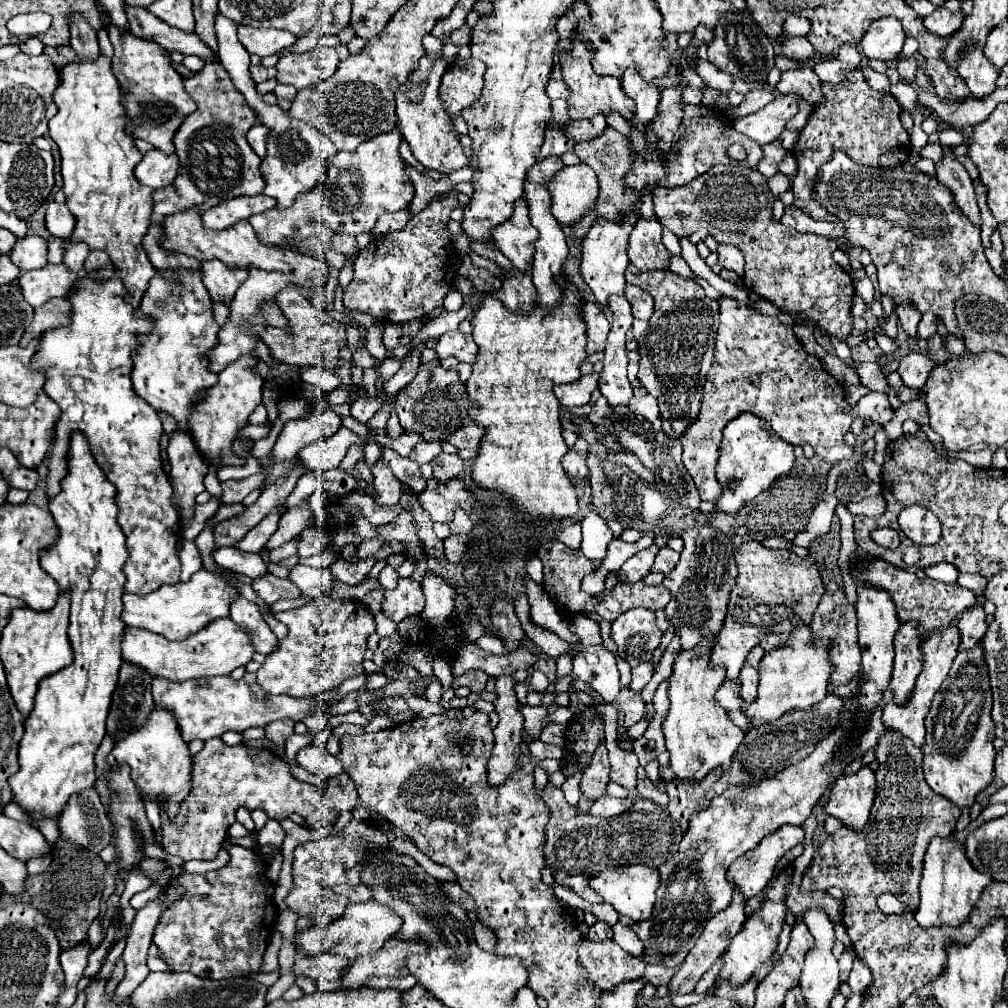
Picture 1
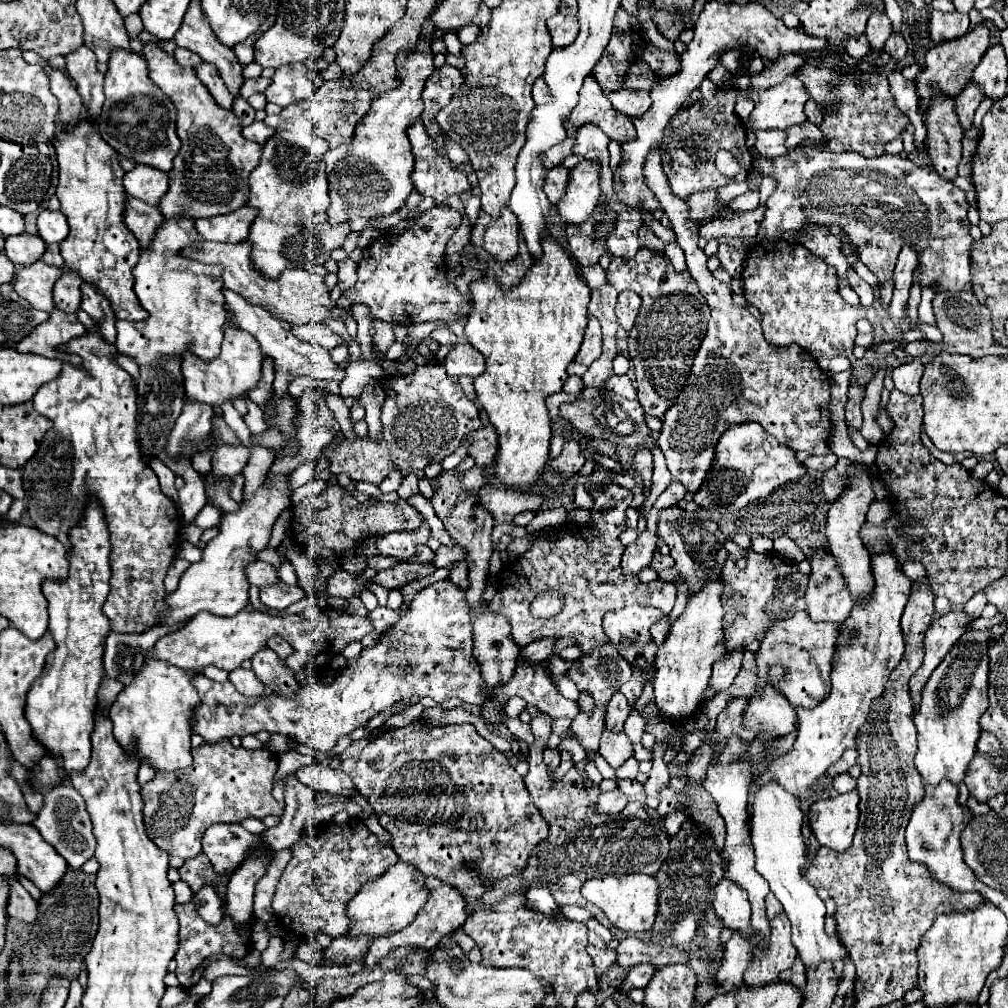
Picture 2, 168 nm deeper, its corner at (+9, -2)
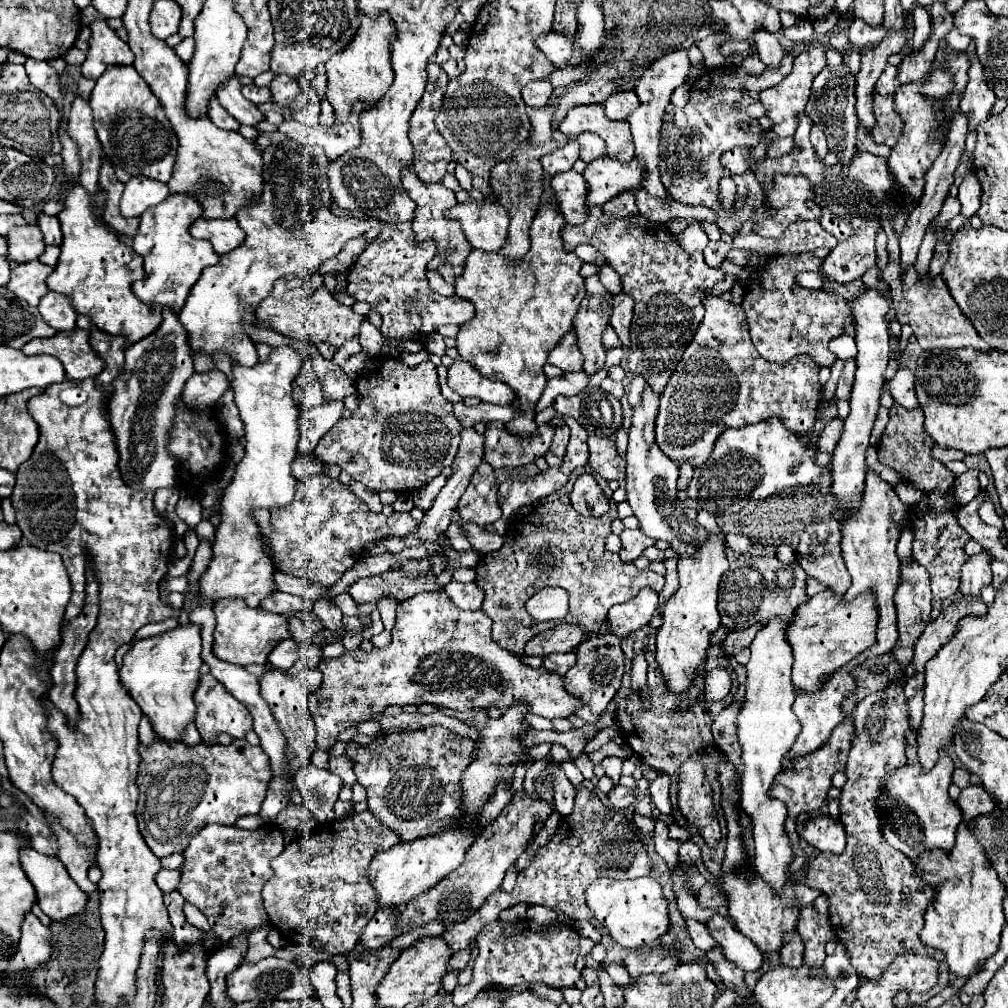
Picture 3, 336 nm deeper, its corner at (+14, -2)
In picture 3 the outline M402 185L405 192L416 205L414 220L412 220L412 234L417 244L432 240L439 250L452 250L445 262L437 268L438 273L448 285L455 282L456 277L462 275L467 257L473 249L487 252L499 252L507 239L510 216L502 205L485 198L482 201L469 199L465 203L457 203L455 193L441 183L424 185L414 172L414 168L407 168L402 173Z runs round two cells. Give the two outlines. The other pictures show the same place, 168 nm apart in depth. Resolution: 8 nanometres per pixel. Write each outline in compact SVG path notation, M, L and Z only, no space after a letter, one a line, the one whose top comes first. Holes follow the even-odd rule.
M407 168L402 173L402 185L405 192L408 193L410 199L416 205L414 220L412 220L412 234L417 244L423 244L425 241L432 240L436 245L436 249L439 250L452 250L452 254L446 257L445 262L437 268L438 273L442 276L442 279L446 281L448 285L452 285L455 282L456 277L462 275L466 266L467 257L470 252L473 251L472 245L464 236L464 232L461 229L459 221L448 220L444 213L447 209L457 205L455 193L447 189L445 185L441 183L424 185L423 181L414 172L414 168Z
M485 198L457 203L444 213L448 220L459 221L473 249L499 252L507 239L510 216L502 205Z

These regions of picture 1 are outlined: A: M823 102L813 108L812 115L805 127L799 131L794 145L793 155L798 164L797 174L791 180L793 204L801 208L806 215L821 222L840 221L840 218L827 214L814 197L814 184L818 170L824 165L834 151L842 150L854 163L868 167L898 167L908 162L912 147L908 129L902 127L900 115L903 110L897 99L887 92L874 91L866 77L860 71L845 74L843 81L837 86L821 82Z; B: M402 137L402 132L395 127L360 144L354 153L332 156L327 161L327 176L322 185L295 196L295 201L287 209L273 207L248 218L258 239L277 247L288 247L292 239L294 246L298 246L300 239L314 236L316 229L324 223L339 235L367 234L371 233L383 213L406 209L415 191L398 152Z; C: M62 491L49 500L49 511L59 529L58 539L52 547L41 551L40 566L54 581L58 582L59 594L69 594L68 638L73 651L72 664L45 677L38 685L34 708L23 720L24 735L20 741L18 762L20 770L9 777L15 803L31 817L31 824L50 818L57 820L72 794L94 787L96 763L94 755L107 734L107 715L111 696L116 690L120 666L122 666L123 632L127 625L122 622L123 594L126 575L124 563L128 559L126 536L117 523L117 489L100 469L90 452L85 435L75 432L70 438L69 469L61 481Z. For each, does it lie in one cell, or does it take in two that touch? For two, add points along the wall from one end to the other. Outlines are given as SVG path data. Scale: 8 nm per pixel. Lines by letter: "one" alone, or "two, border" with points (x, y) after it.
A: one
B: one
C: one

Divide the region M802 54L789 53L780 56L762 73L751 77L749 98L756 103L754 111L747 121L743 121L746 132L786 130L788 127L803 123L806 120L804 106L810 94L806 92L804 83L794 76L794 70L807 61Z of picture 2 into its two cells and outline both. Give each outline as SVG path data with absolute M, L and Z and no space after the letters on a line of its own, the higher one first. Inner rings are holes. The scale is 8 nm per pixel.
M789 53L780 56L778 60L765 67L762 73L751 77L749 98L753 99L755 101L754 103L759 102L761 94L766 89L778 85L785 78L794 74L794 70L798 69L798 66L806 63L807 60L807 57L802 54Z
M794 74L788 76L778 85L766 89L759 102L756 103L754 111L747 121L743 121L746 132L786 130L788 127L803 123L806 120L804 106L810 94L806 92L804 83Z

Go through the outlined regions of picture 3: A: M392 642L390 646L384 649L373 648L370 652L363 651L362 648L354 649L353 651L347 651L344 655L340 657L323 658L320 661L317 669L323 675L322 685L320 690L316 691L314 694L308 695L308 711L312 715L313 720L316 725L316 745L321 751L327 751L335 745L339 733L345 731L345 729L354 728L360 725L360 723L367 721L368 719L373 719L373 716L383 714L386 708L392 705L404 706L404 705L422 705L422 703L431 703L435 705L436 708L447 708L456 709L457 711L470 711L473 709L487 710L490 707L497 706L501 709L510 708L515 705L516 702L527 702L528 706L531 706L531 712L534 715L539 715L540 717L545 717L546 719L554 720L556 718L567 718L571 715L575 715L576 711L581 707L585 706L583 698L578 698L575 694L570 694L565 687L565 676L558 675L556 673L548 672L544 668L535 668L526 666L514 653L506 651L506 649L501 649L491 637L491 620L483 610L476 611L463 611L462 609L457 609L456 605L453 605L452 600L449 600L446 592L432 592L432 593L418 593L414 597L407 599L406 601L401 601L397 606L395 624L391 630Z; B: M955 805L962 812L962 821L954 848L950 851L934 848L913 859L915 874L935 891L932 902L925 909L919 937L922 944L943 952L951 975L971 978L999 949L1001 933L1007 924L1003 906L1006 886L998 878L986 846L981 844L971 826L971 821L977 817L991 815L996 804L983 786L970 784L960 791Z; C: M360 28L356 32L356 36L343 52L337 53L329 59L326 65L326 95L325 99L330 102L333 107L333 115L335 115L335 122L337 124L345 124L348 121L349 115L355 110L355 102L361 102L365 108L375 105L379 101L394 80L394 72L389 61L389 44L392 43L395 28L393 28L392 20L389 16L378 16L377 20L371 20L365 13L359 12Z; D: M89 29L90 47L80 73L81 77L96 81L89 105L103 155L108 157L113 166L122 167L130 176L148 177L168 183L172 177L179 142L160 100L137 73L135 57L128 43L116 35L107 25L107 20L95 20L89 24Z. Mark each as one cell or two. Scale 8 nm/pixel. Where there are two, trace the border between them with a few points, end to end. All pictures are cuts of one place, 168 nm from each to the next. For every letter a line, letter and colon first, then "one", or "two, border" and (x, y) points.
A: one
B: one
C: one
D: two, border (133, 65), (113, 65), (95, 80)

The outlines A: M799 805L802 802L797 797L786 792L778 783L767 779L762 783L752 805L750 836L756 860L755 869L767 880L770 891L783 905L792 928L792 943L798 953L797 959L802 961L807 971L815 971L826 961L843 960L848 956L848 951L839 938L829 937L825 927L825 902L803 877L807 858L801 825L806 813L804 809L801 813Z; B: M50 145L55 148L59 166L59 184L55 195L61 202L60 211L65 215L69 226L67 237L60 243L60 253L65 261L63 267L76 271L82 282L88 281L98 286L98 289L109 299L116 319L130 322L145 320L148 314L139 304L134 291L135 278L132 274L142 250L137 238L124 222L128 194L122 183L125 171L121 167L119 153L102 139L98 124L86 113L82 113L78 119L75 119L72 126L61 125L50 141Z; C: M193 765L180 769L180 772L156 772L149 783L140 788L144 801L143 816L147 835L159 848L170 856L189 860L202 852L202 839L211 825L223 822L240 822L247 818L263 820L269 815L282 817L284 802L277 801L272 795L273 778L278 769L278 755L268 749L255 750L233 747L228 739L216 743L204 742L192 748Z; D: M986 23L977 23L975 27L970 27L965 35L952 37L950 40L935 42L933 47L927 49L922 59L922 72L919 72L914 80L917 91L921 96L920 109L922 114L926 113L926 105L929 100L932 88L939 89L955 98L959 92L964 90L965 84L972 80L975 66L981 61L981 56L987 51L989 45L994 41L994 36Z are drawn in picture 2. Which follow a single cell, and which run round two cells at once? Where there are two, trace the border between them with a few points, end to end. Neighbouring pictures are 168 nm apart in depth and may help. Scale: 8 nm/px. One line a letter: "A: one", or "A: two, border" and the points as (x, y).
A: one
B: one
C: one
D: one

